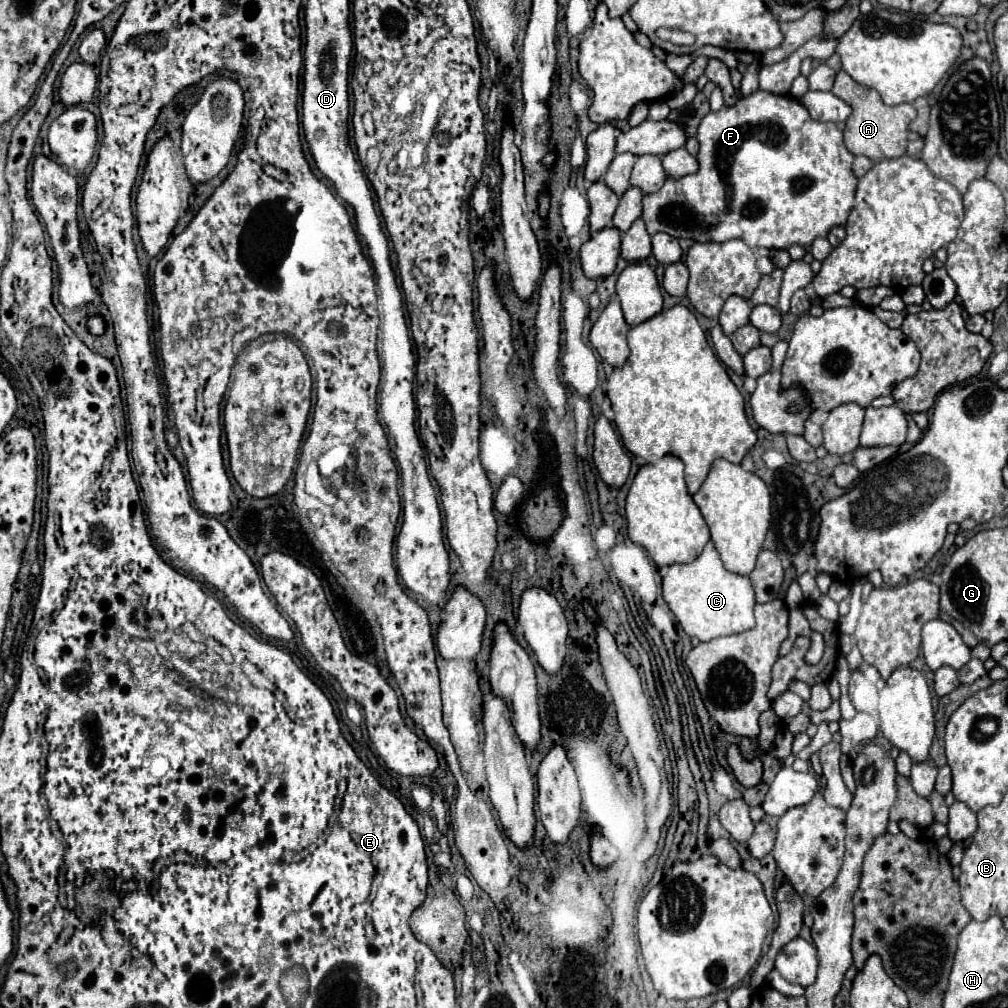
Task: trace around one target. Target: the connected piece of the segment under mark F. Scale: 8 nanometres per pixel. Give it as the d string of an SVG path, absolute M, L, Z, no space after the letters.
M755 91L747 97L739 97L735 105L725 105L721 111L717 113L709 113L699 129L697 129L697 141L699 141L699 171L695 175L687 175L687 177L667 177L665 185L643 197L643 221L647 225L647 231L651 235L663 231L675 239L693 239L695 243L707 243L707 241L729 241L729 239L741 239L745 241L751 249L789 249L791 245L811 245L817 237L827 237L829 229L835 225L845 225L847 217L855 205L855 191L857 191L857 177L851 169L855 155L849 153L845 149L843 143L843 133L837 129L835 123L823 123L823 121L815 121L811 119L809 111L801 105L799 99L789 97L789 95L773 95L773 93L765 93L765 91Z

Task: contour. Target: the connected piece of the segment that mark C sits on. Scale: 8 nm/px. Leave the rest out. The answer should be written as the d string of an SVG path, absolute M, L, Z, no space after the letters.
M711 541L695 561L669 565L667 573L663 575L663 599L679 619L683 631L697 641L711 641L715 637L743 633L755 625L755 589L749 577L727 571Z

